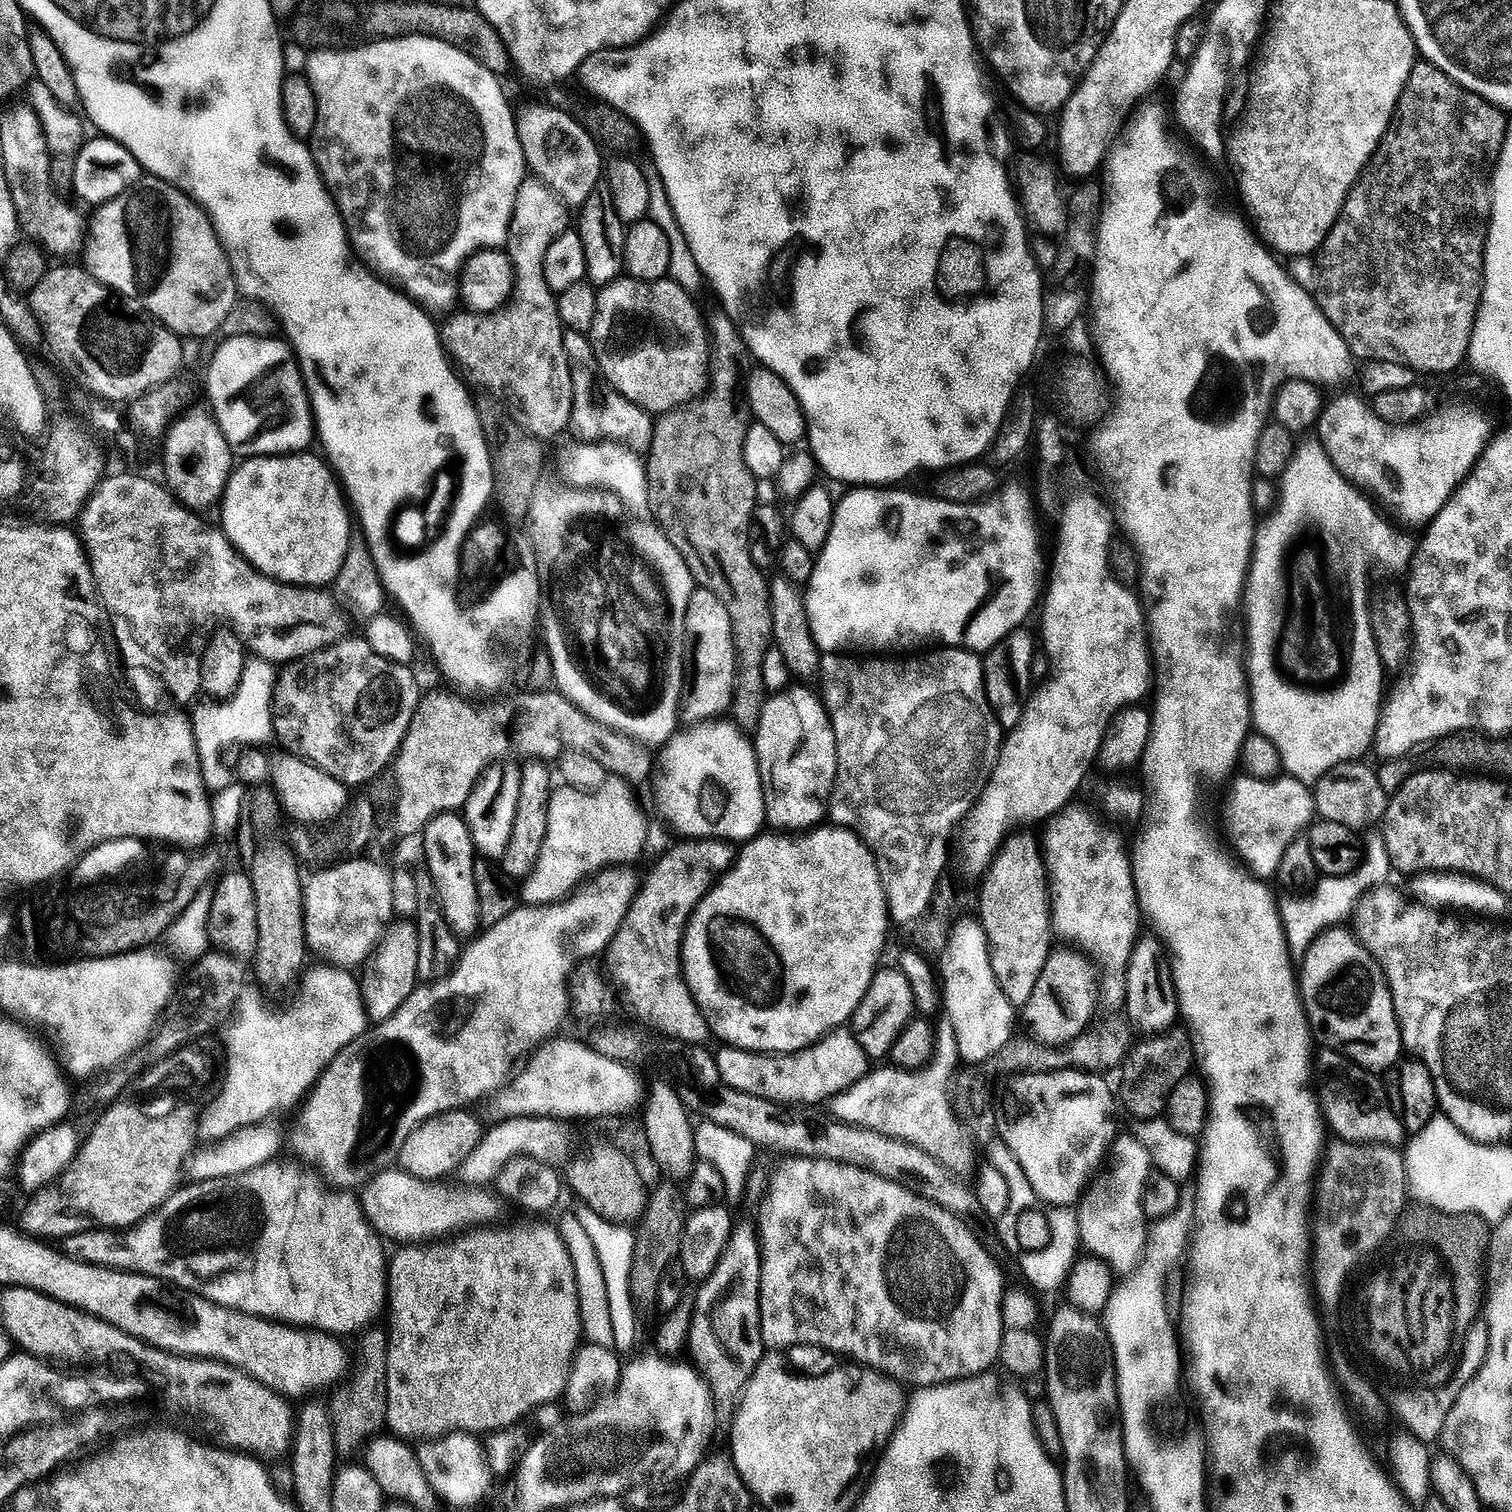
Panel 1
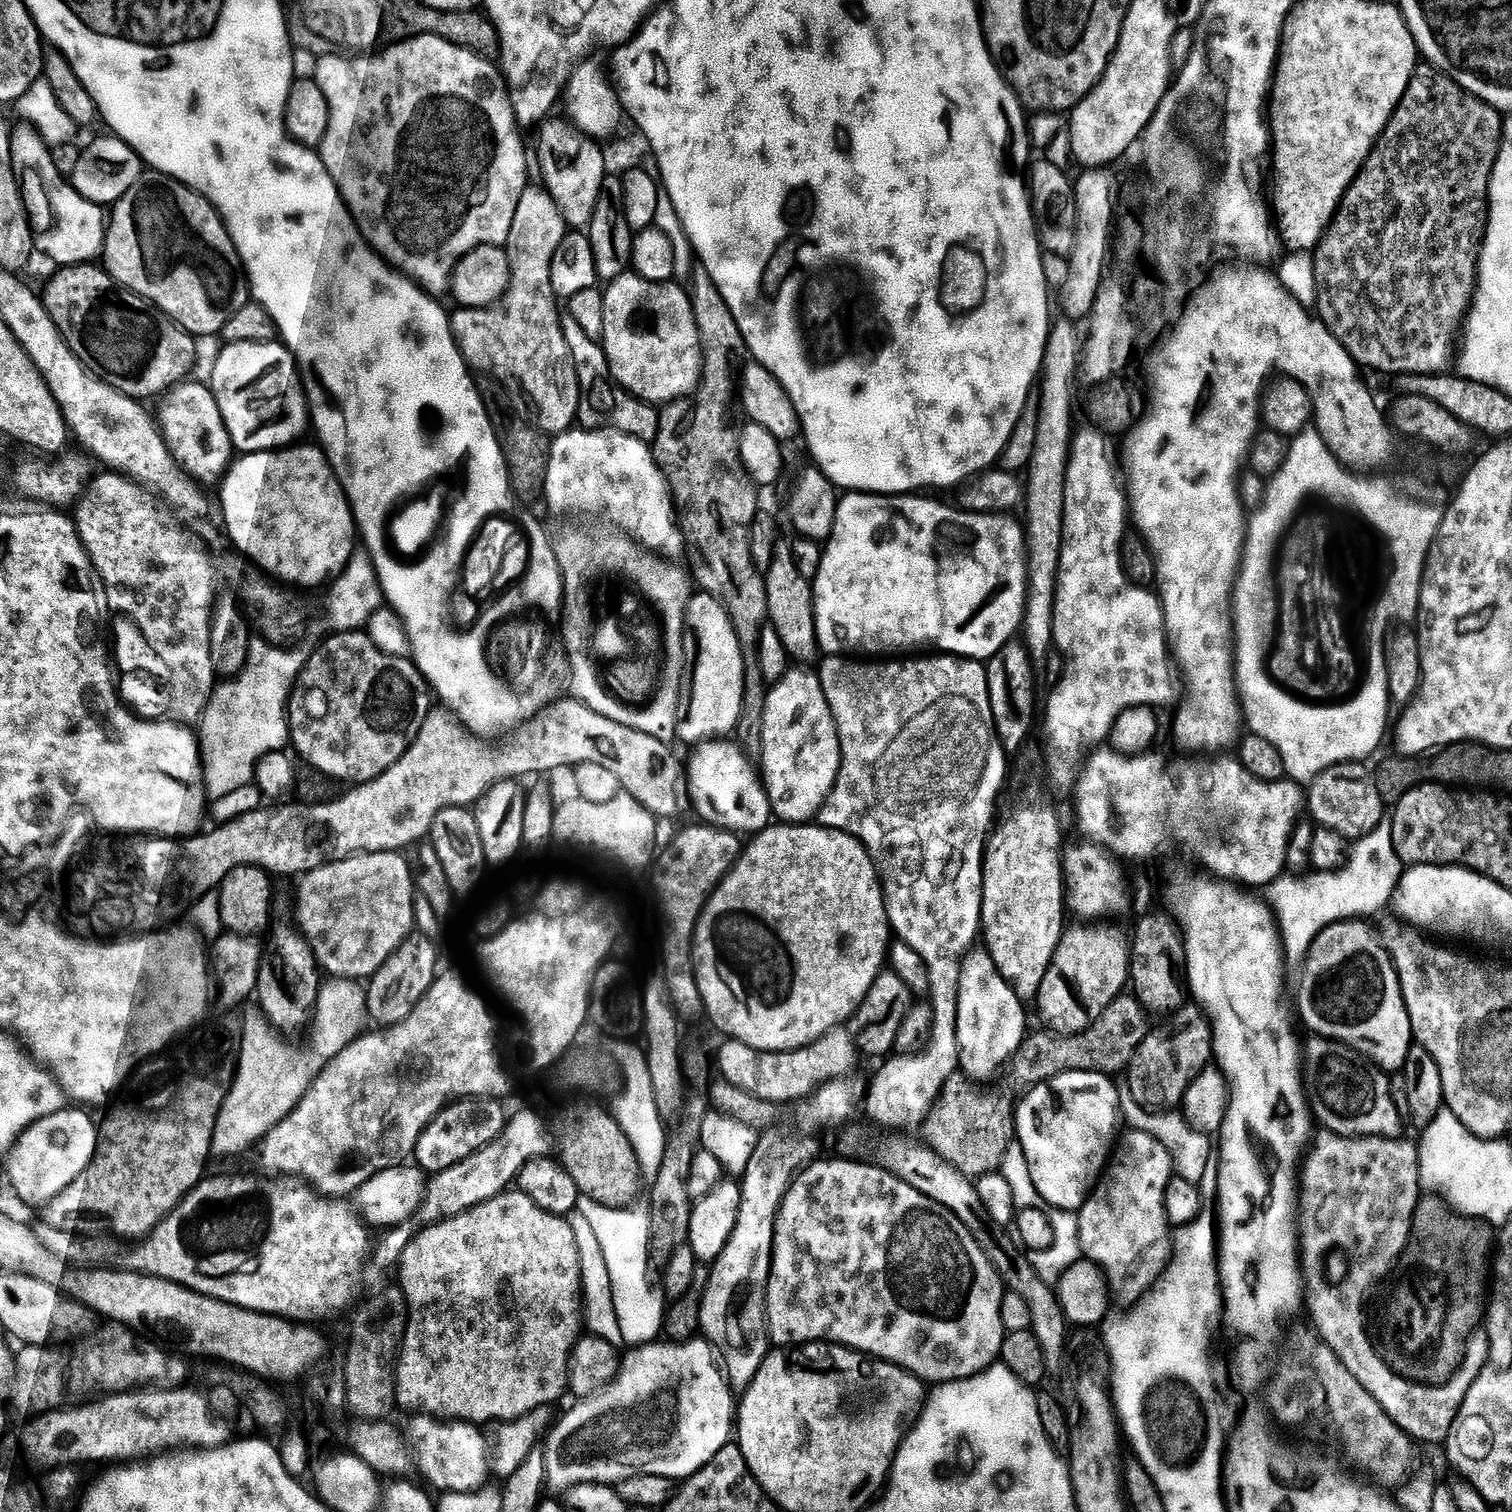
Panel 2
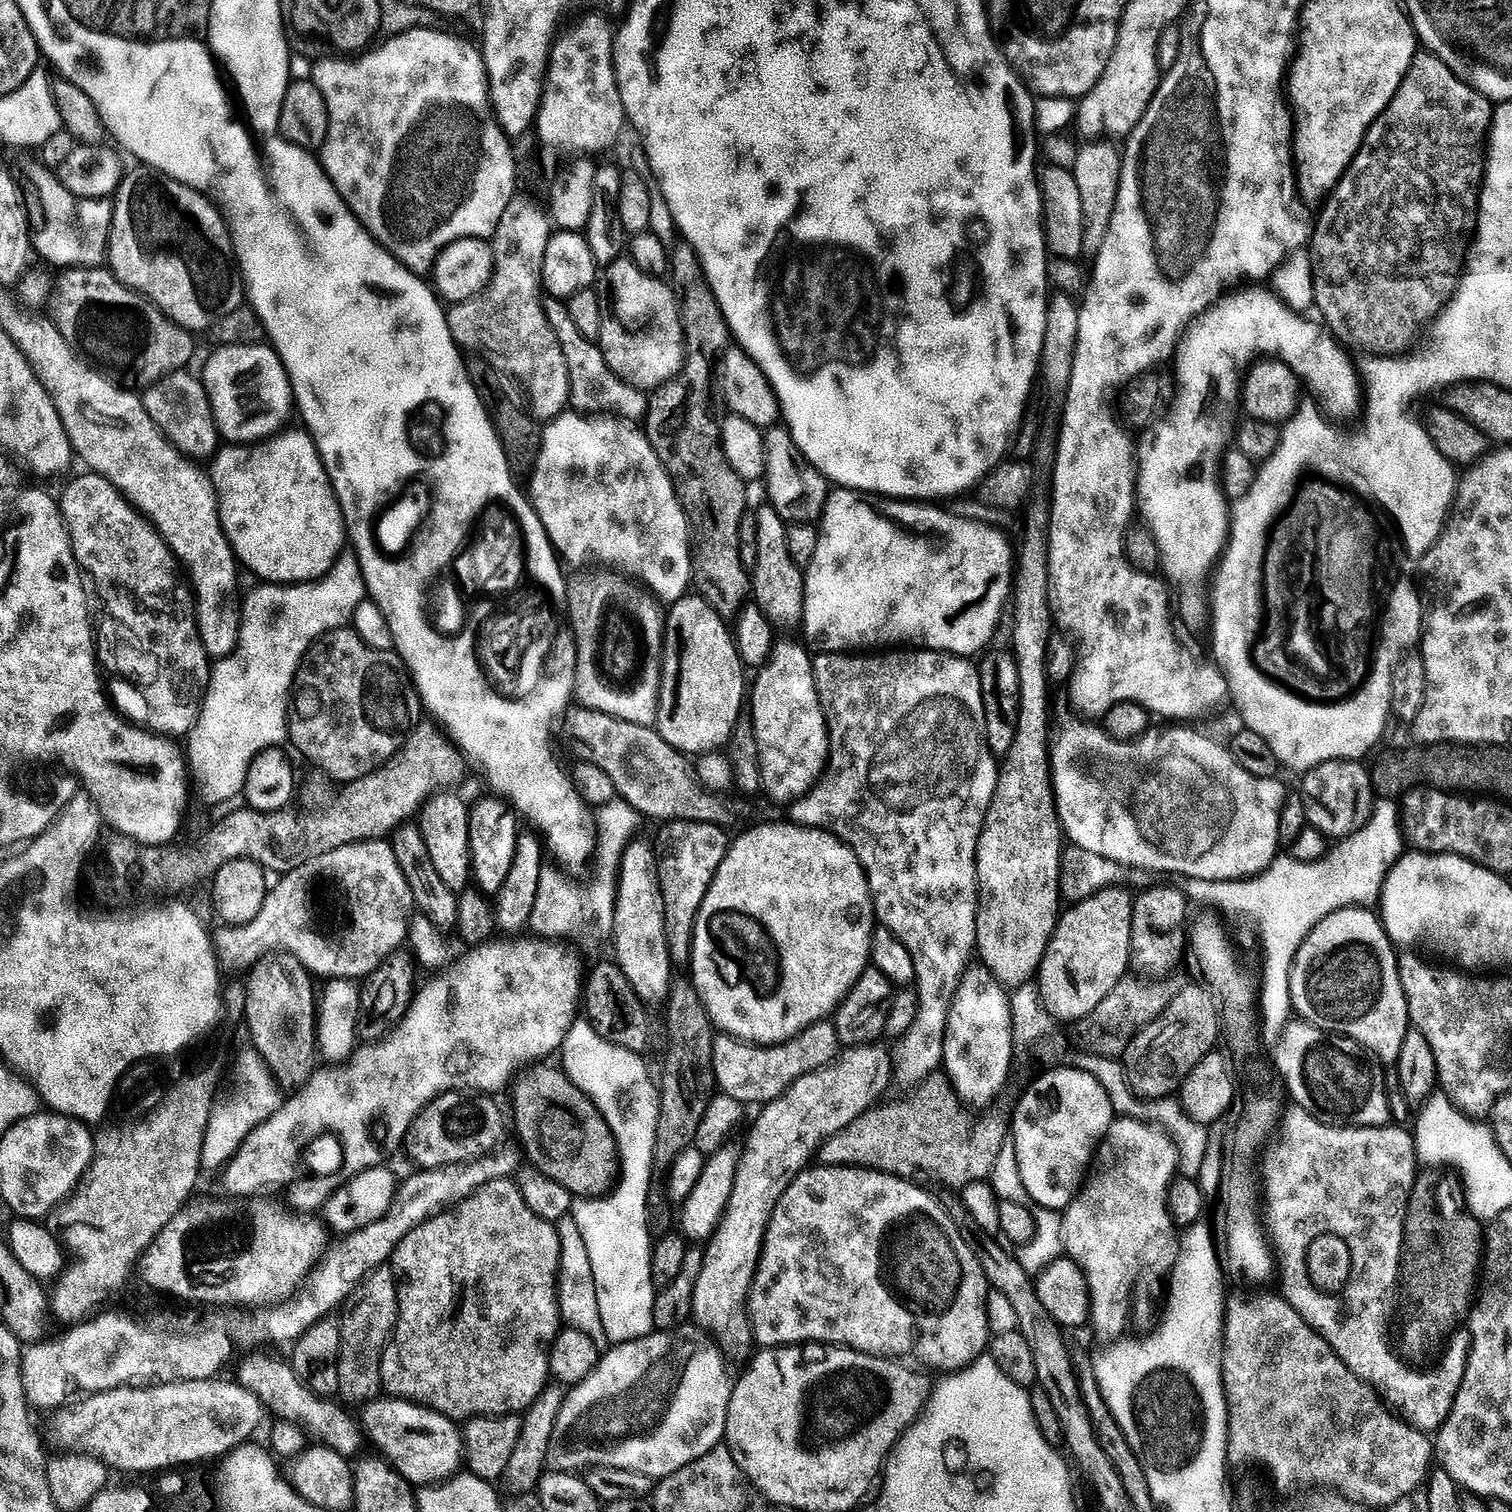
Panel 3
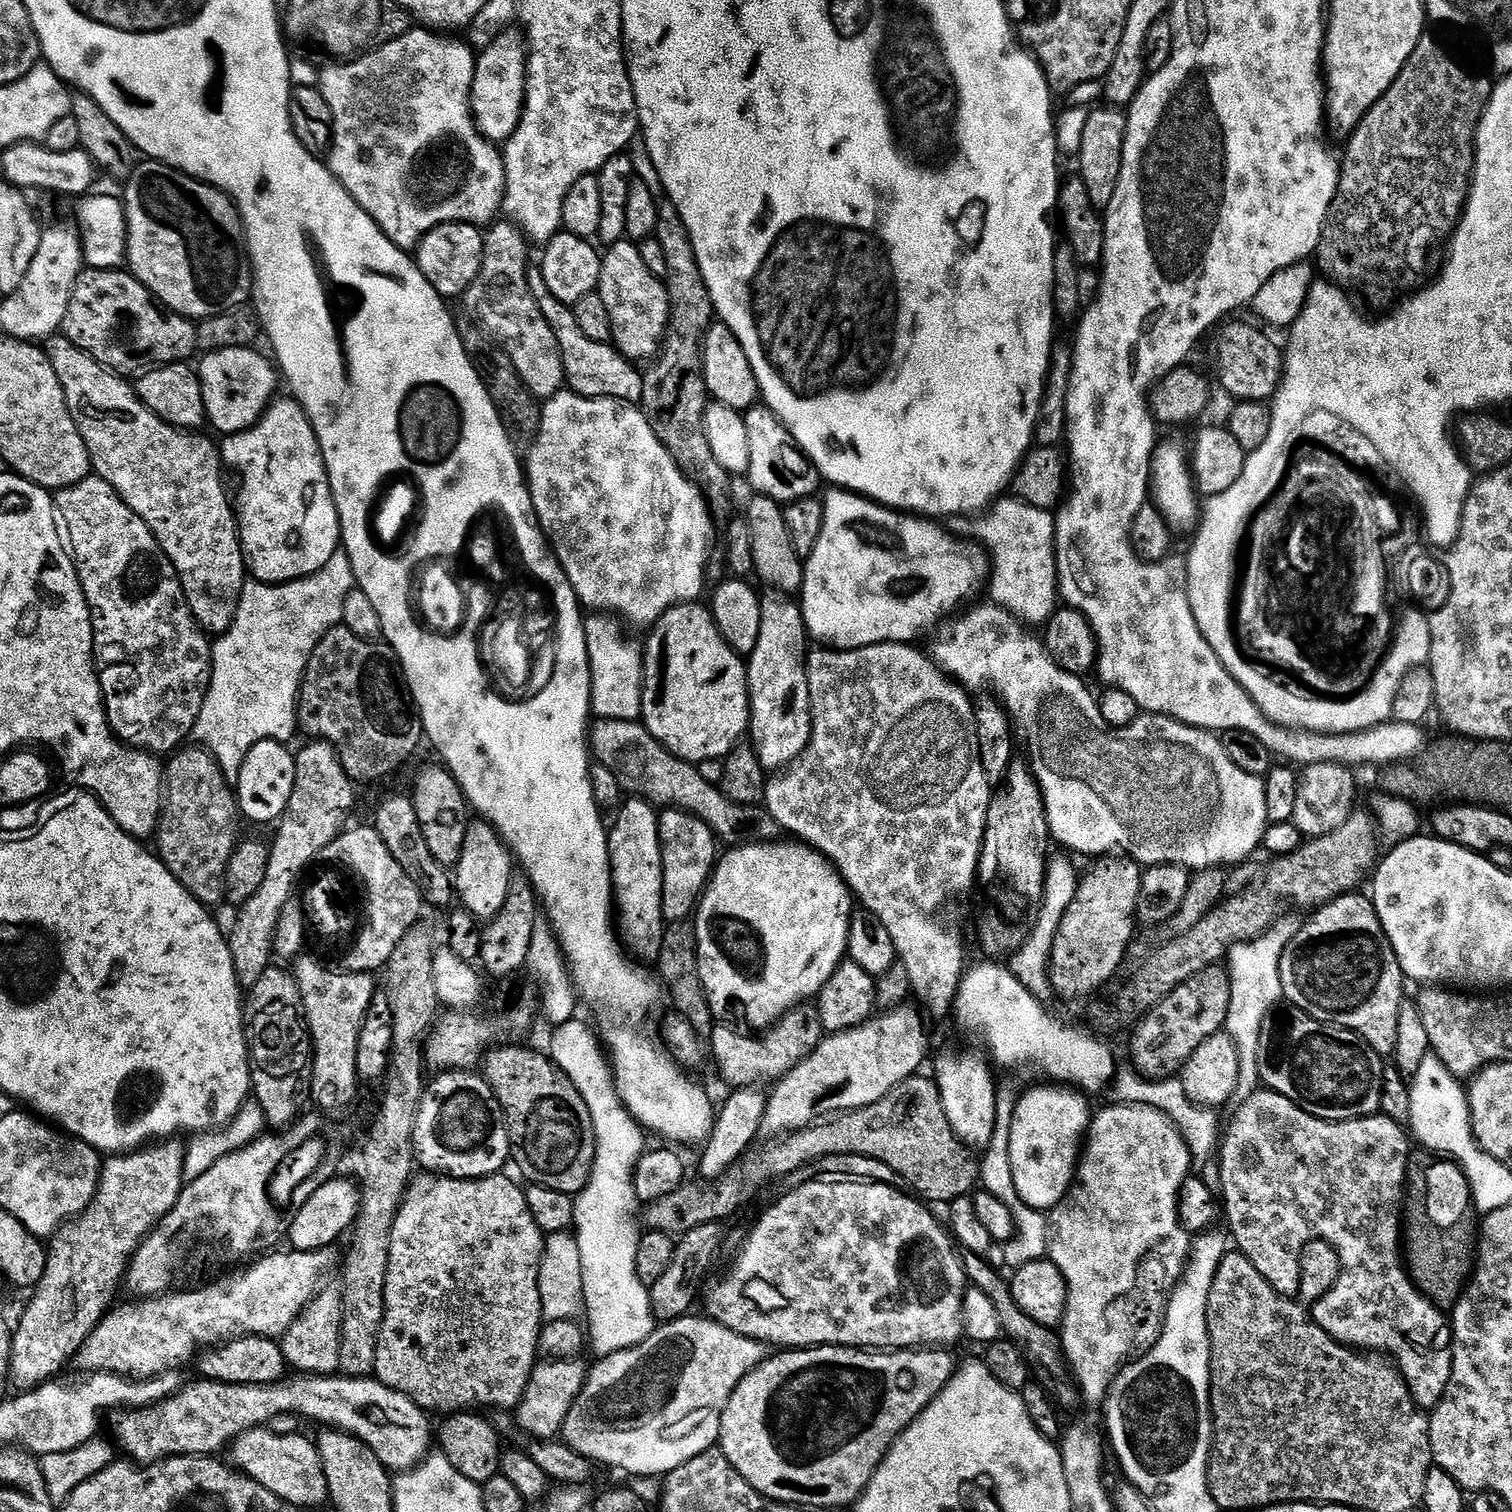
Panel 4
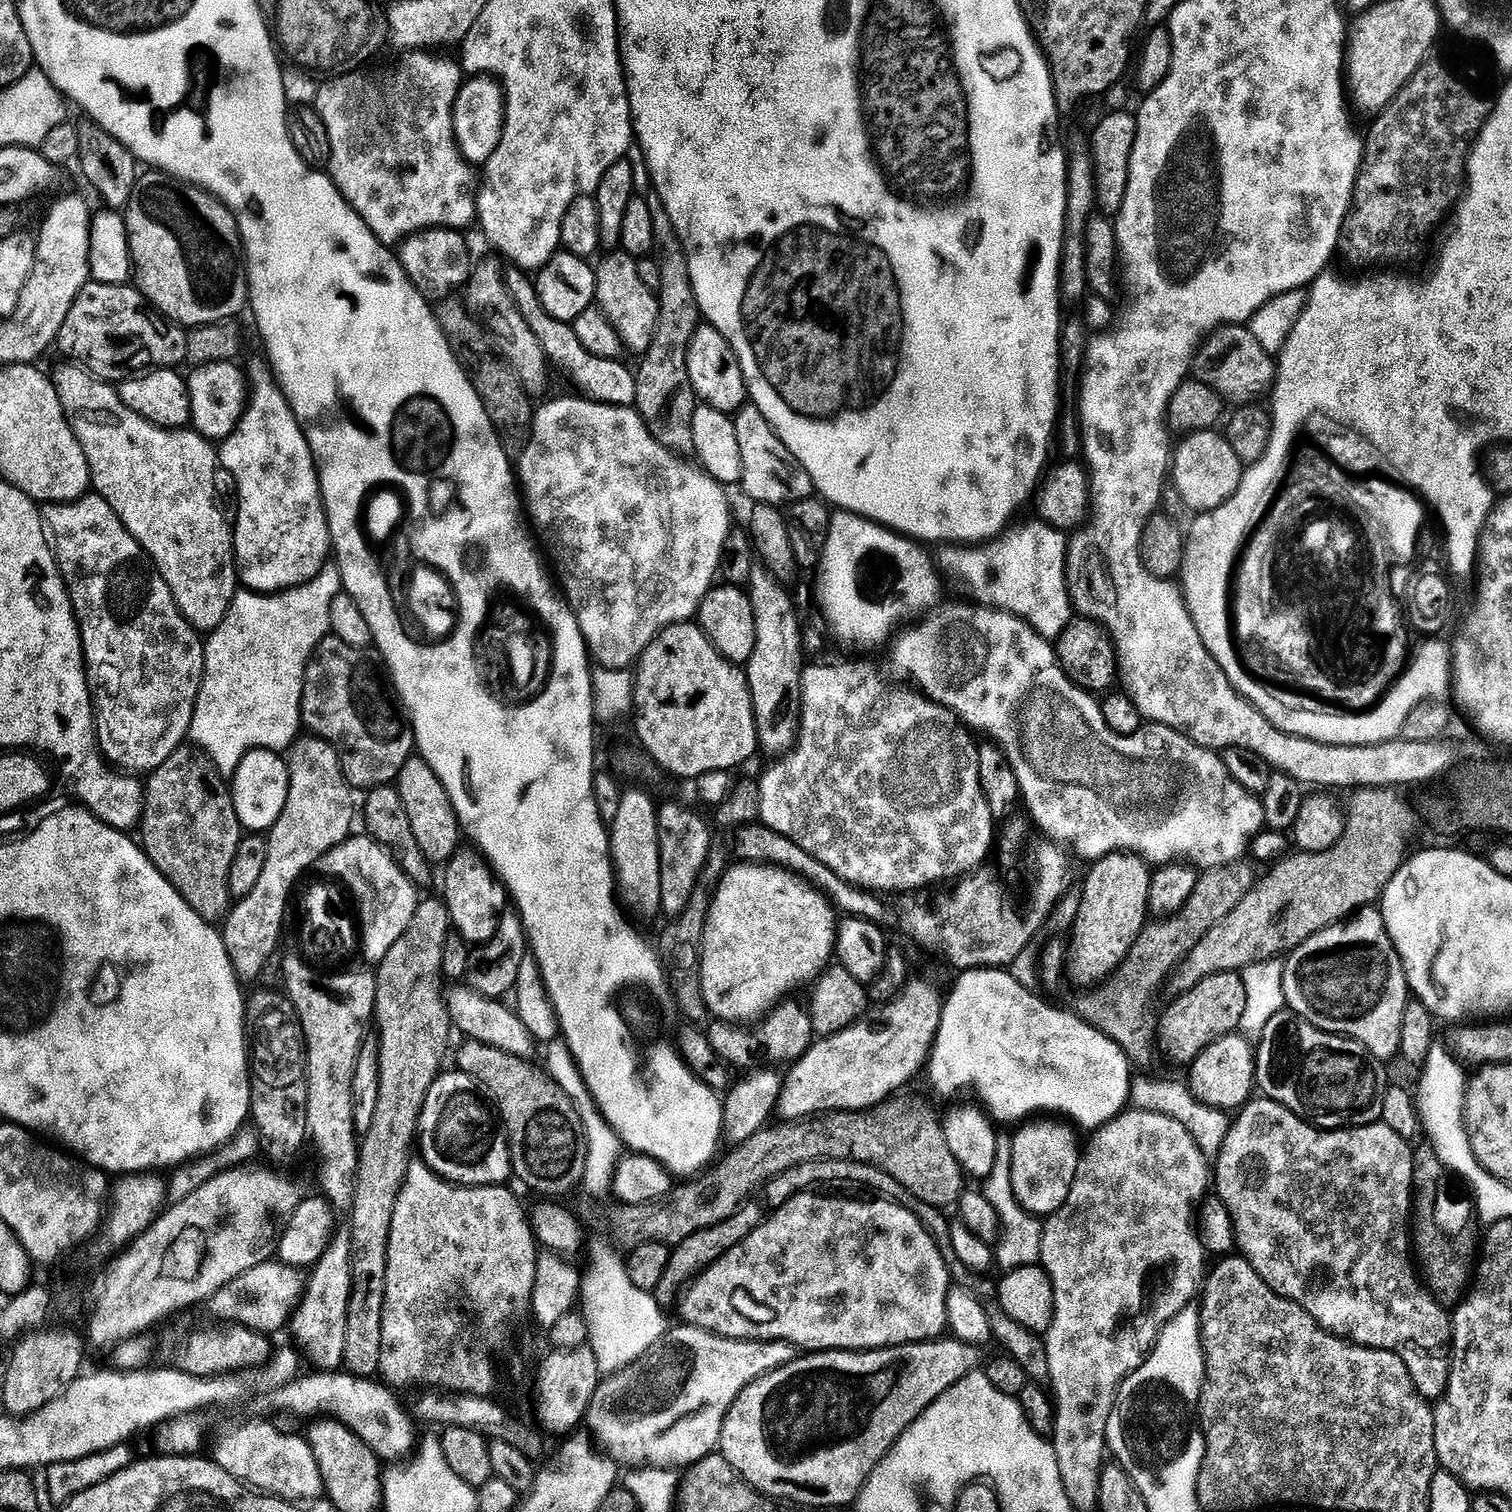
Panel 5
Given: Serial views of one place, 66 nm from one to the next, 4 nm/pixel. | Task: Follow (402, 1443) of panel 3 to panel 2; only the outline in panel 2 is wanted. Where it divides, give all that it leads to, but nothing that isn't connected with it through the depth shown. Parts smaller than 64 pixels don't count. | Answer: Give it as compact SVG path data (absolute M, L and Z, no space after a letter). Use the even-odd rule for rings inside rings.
M416 1414L408 1424L407 1447L414 1468L424 1475L425 1485L433 1484L437 1493L476 1492L490 1480L490 1456L481 1429L474 1424L445 1422L439 1418Z

